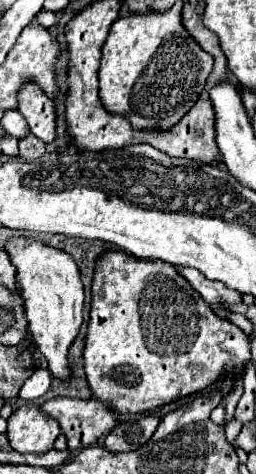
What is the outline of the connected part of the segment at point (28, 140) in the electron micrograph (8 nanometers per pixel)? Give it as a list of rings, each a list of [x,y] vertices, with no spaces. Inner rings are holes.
[[[28,135],[24,139],[20,139],[20,155],[26,161],[36,161],[38,157],[42,157],[46,151],[46,143],[38,141],[34,135]]]

